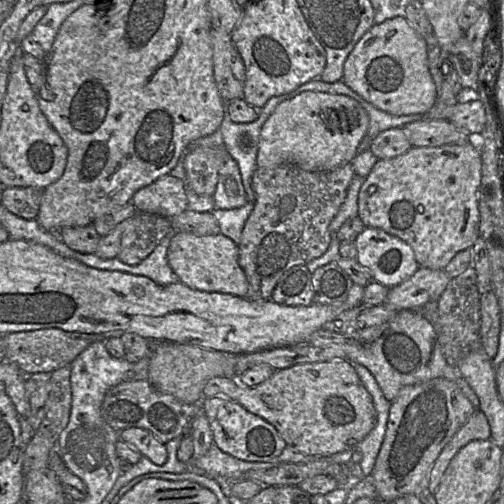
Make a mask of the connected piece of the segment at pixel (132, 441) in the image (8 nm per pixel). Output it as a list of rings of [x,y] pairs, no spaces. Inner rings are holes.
[[[136,427],[124,429],[119,433],[119,440],[136,449],[156,465],[163,465],[167,461],[165,444],[148,430]]]

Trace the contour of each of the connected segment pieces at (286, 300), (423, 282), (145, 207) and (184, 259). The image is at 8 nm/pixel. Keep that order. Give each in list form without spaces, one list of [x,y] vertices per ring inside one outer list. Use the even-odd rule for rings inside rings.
[[[296,265],[282,274],[271,300],[285,306],[308,306],[313,297],[312,273],[306,265]]]
[[[419,267],[411,277],[390,287],[382,304],[393,310],[420,310],[427,302],[439,299],[450,278],[446,270]]]
[[[170,174],[139,189],[132,197],[137,212],[158,214],[171,219],[188,209],[184,180]]]
[[[175,232],[168,248],[168,262],[179,282],[194,290],[248,298],[249,284],[239,265],[239,245],[221,233],[197,236]]]

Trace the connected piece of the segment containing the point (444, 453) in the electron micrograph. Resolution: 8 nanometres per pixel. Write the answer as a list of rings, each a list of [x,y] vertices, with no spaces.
[[[476,409],[467,422],[446,444],[435,461],[430,472],[427,491],[433,495],[435,494],[450,461],[461,448],[473,440],[487,440],[490,439],[490,436],[490,425],[485,414],[480,409]]]

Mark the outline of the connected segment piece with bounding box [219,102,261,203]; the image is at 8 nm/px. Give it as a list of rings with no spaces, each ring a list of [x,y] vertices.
[[[225,102],[224,118],[220,125],[224,147],[237,162],[248,202],[255,202],[252,189],[252,176],[257,166],[258,144],[260,139],[260,122],[236,123],[231,120],[228,104]]]

